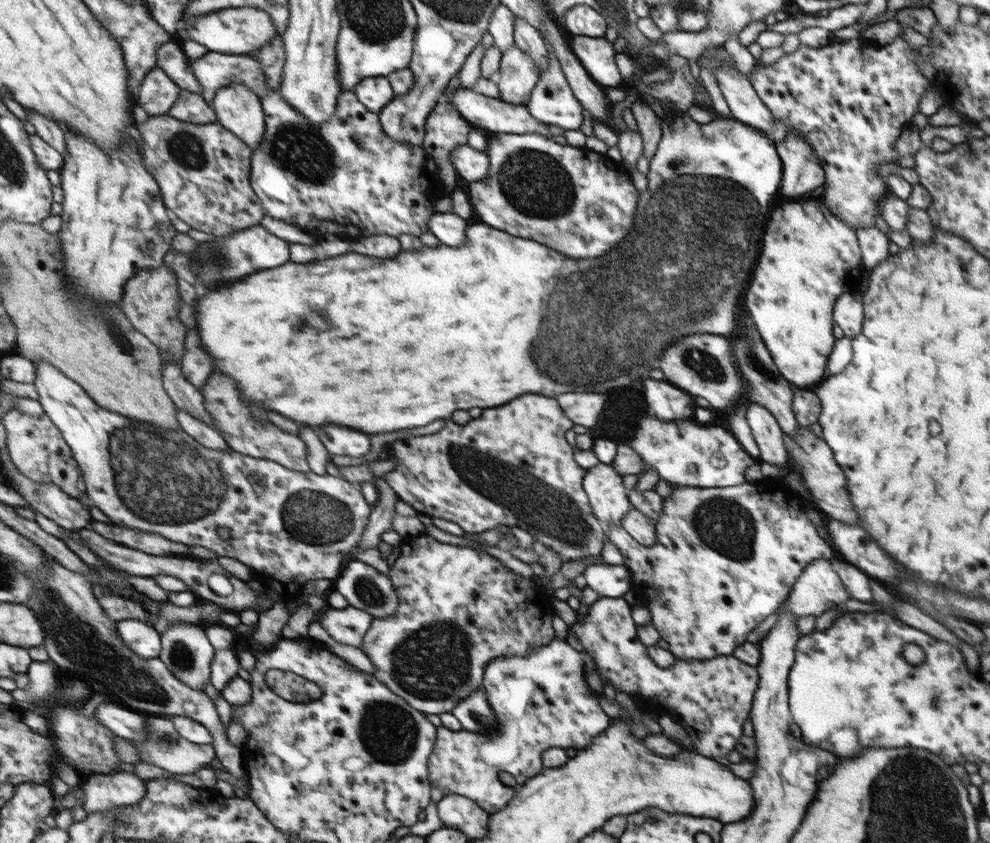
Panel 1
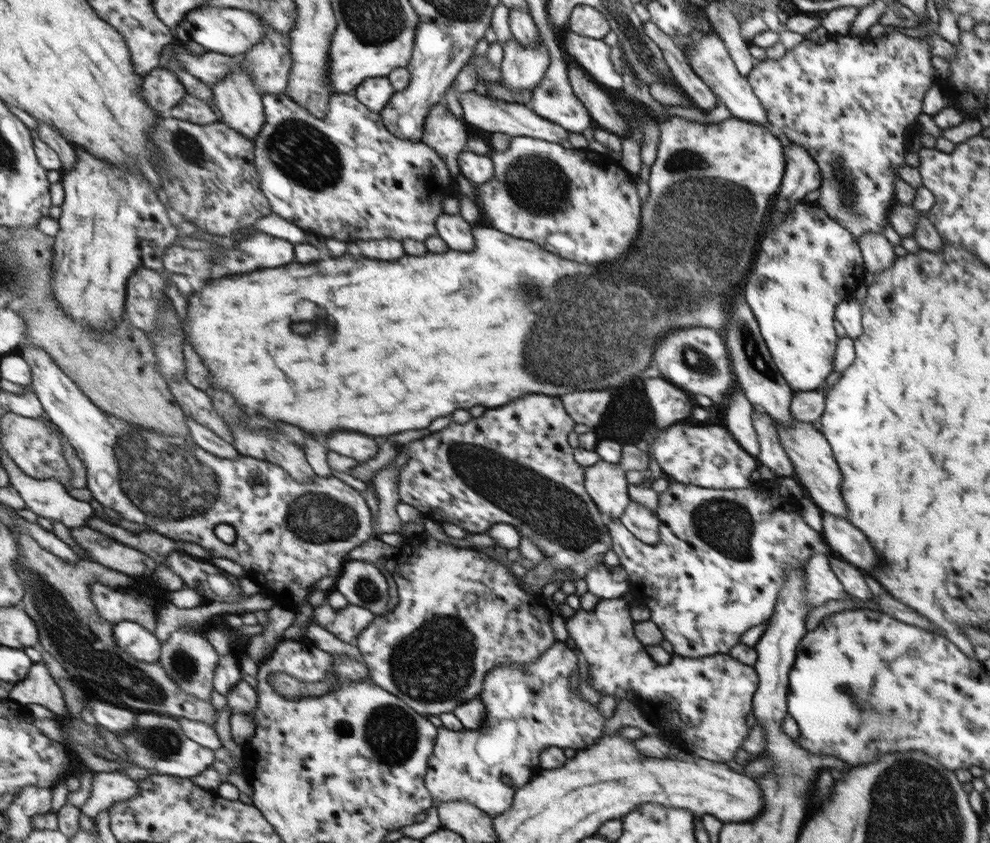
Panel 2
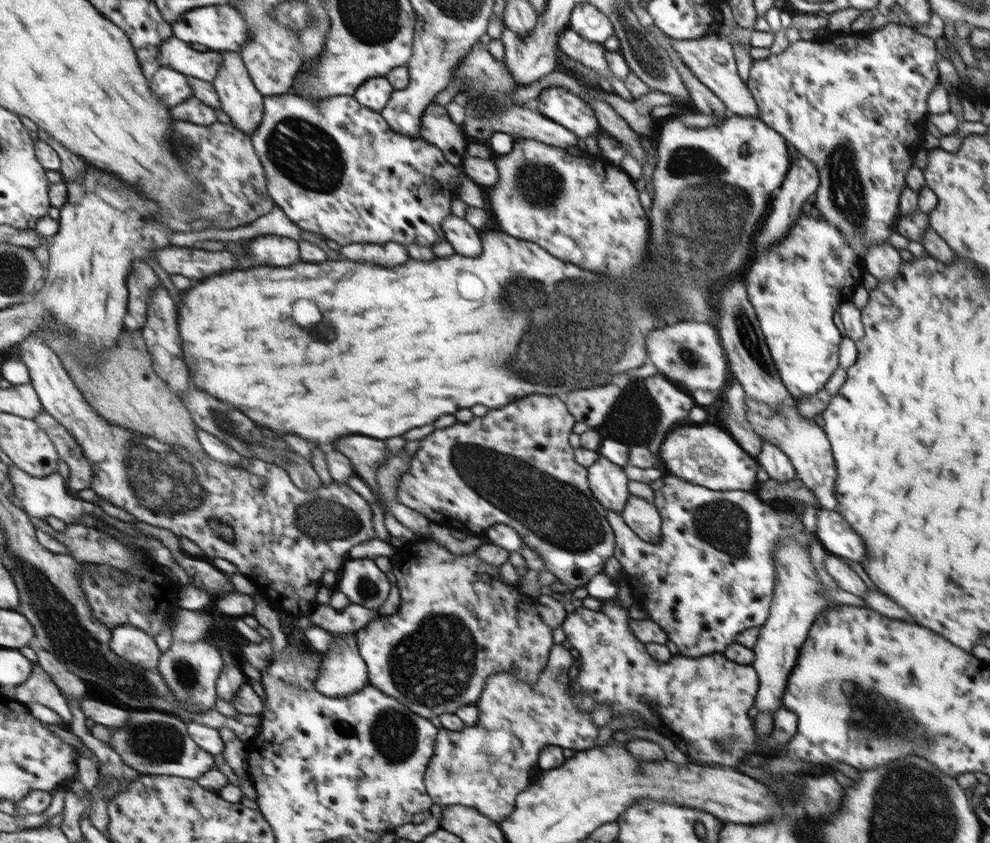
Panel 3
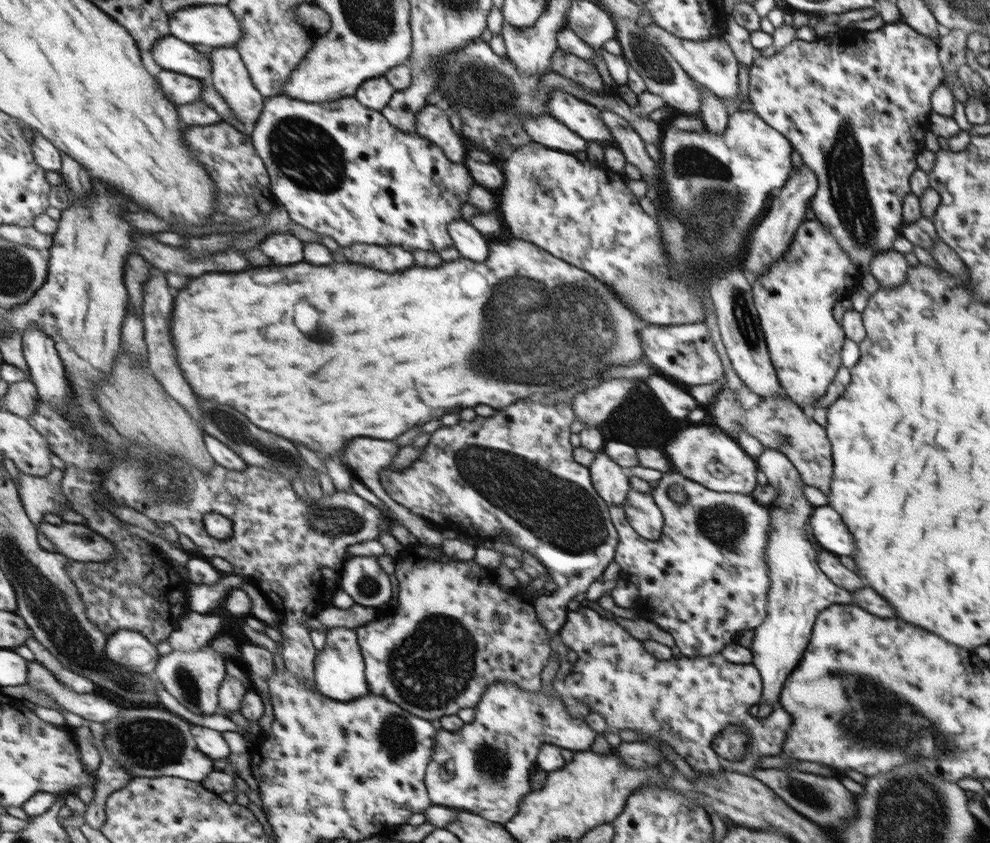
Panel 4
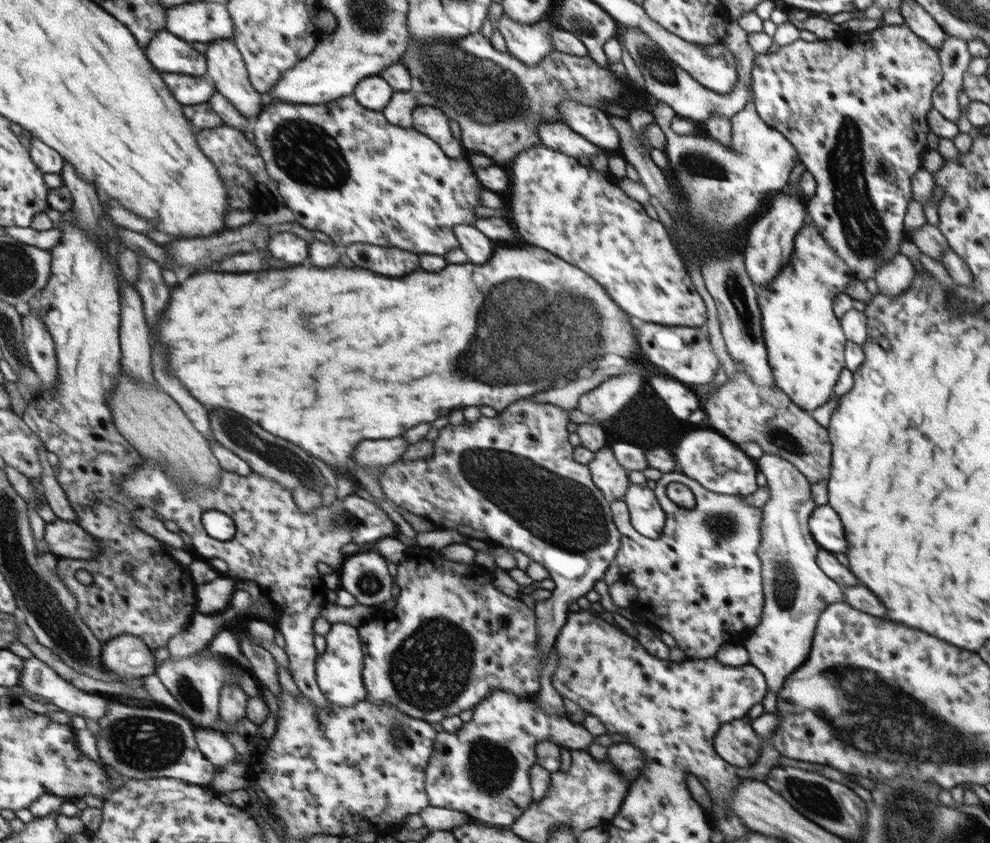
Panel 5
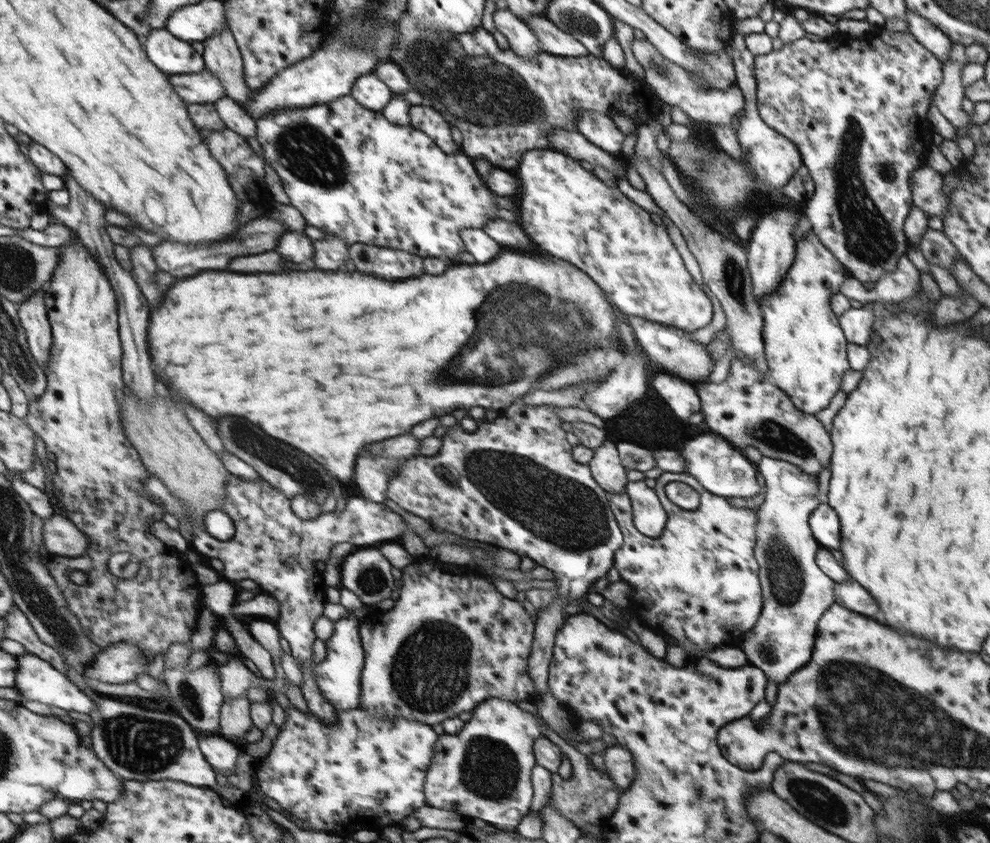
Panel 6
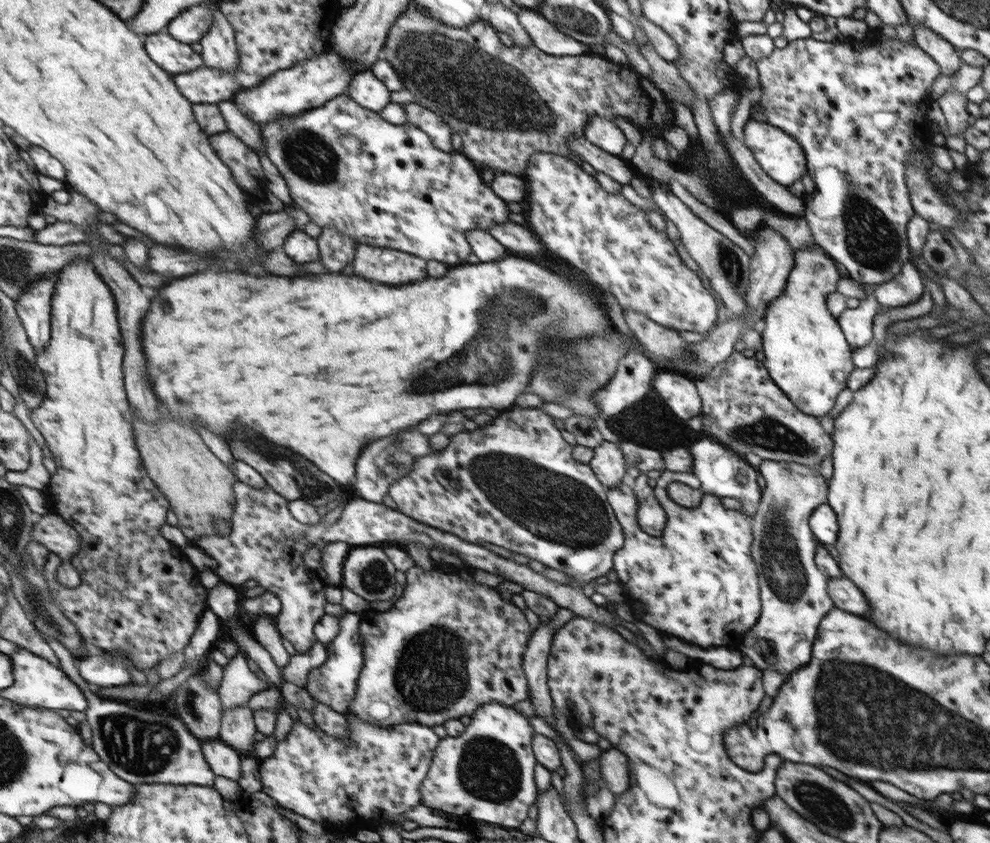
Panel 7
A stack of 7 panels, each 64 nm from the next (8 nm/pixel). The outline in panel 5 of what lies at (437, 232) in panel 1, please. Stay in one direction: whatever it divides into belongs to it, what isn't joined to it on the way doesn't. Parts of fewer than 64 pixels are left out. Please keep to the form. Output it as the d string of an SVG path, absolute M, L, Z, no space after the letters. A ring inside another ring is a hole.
M458 225L455 236L459 239L460 250L466 253L468 261L476 265L484 264L494 253L495 241L482 234L474 225Z

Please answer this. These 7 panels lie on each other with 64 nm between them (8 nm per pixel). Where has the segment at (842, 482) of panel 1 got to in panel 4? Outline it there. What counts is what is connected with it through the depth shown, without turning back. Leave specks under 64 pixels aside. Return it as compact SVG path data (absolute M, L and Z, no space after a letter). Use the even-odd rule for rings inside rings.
M742 384L738 392L725 386L710 404L710 412L714 416L716 426L720 426L726 434L736 436L740 429L746 429L765 448L778 450L787 455L799 471L804 484L817 488L824 496L830 498L834 478L834 451L831 441L827 437L827 430L804 412L799 404L787 395L754 394L746 384Z

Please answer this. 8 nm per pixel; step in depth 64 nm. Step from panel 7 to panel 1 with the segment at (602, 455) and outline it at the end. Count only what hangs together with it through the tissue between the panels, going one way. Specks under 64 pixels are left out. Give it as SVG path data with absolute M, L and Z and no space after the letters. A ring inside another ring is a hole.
M599 462L588 469L584 478L584 491L588 494L592 513L608 526L622 526L632 510L620 475L612 464Z

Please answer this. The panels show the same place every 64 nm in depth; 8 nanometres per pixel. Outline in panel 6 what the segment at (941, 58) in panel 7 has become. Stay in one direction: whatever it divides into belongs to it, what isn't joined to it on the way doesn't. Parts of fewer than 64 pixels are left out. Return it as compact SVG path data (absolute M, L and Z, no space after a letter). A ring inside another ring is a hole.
M912 10L905 11L905 21L907 22L908 31L919 40L927 50L940 58L941 63L945 62L948 57L952 42L948 36L944 35L932 22L923 18Z

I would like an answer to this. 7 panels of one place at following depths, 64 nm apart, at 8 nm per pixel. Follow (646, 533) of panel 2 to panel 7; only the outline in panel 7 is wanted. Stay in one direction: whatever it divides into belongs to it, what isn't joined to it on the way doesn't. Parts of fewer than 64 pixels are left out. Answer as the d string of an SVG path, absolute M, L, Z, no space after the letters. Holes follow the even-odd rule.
M642 473L633 484L636 498L639 499L639 525L642 530L656 538L663 534L664 526L667 526L667 512L661 506L654 489L647 485L646 473Z

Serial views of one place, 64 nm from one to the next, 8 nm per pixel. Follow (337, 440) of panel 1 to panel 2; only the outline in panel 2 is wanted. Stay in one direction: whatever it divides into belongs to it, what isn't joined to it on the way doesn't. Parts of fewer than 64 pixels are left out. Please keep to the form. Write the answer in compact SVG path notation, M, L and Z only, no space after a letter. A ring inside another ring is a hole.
M342 430L342 432L334 432L332 436L324 438L328 440L330 448L338 454L344 456L352 456L358 464L374 457L378 452L378 446L374 444L372 438L368 438L366 434L360 432L350 432L350 430Z

